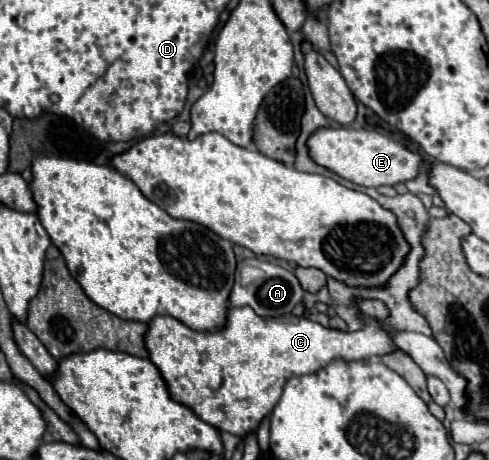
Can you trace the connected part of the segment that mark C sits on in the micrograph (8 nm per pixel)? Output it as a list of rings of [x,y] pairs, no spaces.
[[[232,307],[228,311],[228,325],[214,333],[194,331],[168,315],[156,317],[148,325],[146,347],[150,351],[152,363],[160,369],[164,381],[168,383],[168,391],[174,401],[192,407],[200,419],[214,425],[216,429],[238,437],[246,437],[248,433],[254,433],[260,421],[272,413],[274,405],[282,395],[284,383],[290,377],[316,373],[318,369],[326,367],[334,359],[352,363],[352,361],[368,361],[372,357],[380,359],[382,355],[398,351],[392,333],[386,331],[380,323],[368,323],[358,331],[338,331],[338,329],[322,327],[320,323],[310,321],[306,317],[296,317],[292,313],[288,315],[288,319],[286,317],[264,319],[256,315],[252,307]]]

